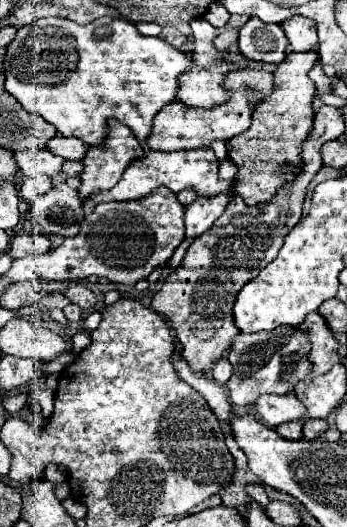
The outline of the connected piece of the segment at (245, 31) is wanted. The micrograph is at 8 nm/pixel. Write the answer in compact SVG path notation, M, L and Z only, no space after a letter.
M250 18L240 28L238 46L250 60L280 64L286 58L288 38L278 24L264 24L260 18Z

